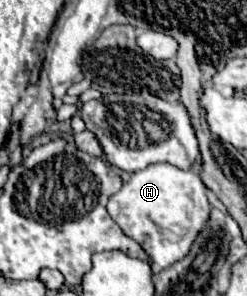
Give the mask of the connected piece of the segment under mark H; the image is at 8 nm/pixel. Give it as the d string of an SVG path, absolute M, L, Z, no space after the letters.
M151 164L145 170L133 172L131 178L115 194L111 194L107 210L119 228L143 246L153 272L165 270L189 252L211 212L205 196L205 184L199 174L179 170L171 164Z

